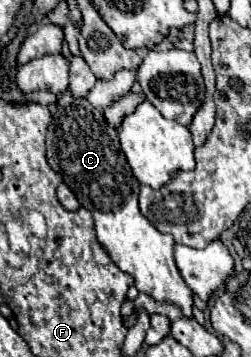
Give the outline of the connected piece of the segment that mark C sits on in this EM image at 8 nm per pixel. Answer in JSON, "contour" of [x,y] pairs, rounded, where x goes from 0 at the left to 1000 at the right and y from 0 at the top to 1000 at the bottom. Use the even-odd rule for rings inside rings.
{"contour":[[[255,263],[231,280],[231,308],[215,319],[215,336],[183,375],[183,415],[191,415],[191,448],[223,482],[247,487],[271,527],[311,549],[311,566],[351,583],[375,605],[382,627],[382,661],[406,695],[430,706],[446,734],[486,756],[510,762],[542,807],[622,846],[677,846],[693,852],[741,891],[765,891],[765,812],[733,796],[701,739],[693,739],[693,667],[677,655],[629,650],[550,588],[550,504],[534,499],[502,437],[478,420],[470,370],[422,347],[422,331],[398,308],[382,308],[343,275],[303,275],[287,263]]]}

